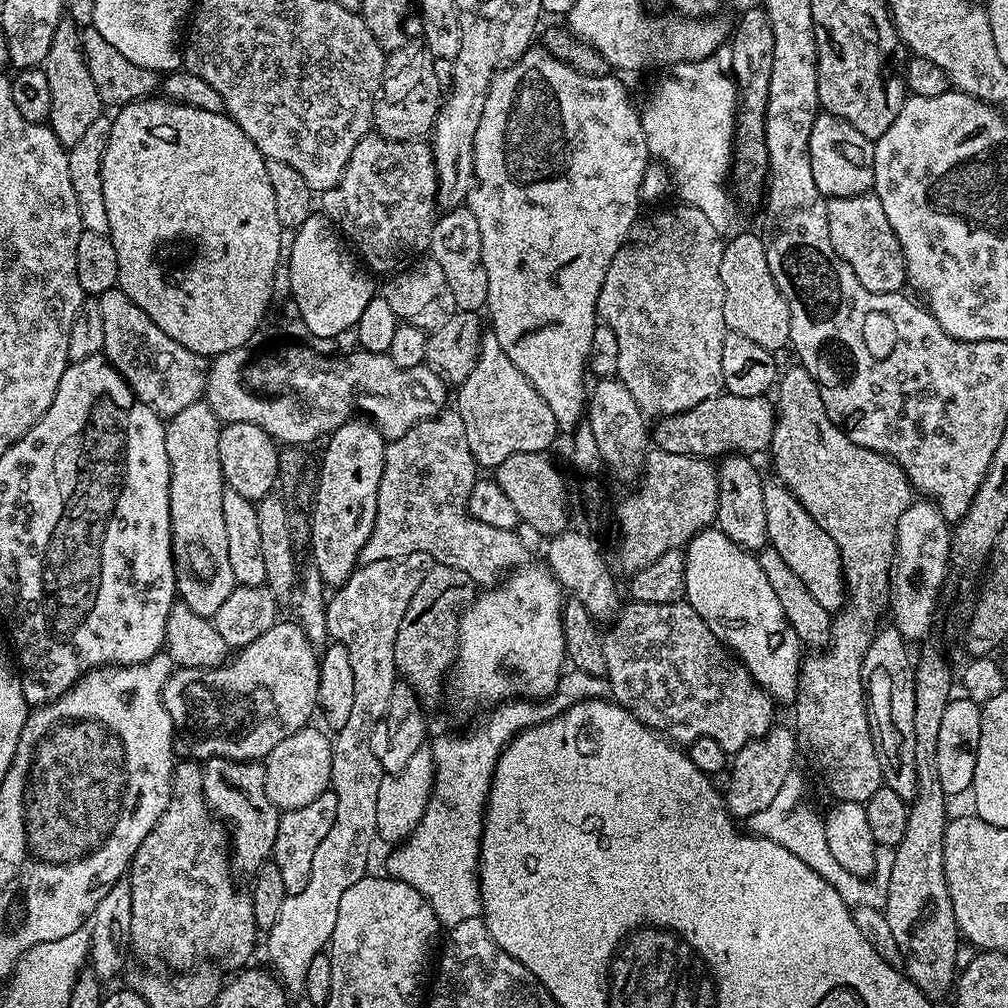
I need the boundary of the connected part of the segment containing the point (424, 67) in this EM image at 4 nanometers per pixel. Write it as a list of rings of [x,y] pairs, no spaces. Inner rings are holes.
[[[409,42],[397,52],[387,53],[376,110],[372,113],[375,131],[388,140],[414,140],[427,137],[441,107],[442,86],[434,74],[434,62],[430,58],[428,47],[420,42]]]

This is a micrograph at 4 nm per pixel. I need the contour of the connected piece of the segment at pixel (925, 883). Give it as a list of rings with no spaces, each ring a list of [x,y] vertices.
[[[937,756],[932,757],[932,760],[928,760],[928,764],[924,764],[924,768],[916,768],[922,770],[922,774],[918,774],[918,790],[916,791],[915,798],[910,802],[908,809],[908,818],[906,824],[906,830],[902,842],[893,851],[892,864],[890,866],[890,872],[886,877],[886,885],[888,886],[888,898],[887,903],[882,909],[888,925],[891,929],[891,933],[900,949],[900,954],[903,956],[904,973],[909,980],[915,982],[920,990],[933,1002],[939,1002],[947,993],[948,995],[953,991],[955,982],[958,978],[958,964],[956,968],[956,962],[958,960],[958,942],[960,943],[959,928],[957,926],[956,919],[954,918],[953,906],[950,905],[949,888],[946,886],[945,870],[944,870],[944,836],[945,826],[948,821],[948,813],[946,814],[946,803],[948,803],[948,797],[942,790],[942,780],[938,775]]]

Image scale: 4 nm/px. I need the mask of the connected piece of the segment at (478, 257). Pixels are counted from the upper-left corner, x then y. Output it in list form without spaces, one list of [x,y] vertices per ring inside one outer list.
[[[467,206],[445,211],[432,225],[430,256],[442,266],[457,309],[479,313],[488,303],[488,279],[486,266],[482,266],[482,238],[478,234],[478,222]]]

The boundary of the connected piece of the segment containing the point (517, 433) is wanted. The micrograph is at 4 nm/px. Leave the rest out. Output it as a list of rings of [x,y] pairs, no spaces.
[[[491,334],[483,337],[474,370],[455,389],[454,411],[462,418],[462,426],[466,426],[470,454],[481,469],[494,470],[512,454],[548,452],[552,439],[558,436],[550,406],[530,386],[526,374],[506,358],[498,338]]]

